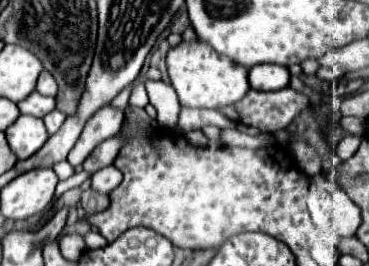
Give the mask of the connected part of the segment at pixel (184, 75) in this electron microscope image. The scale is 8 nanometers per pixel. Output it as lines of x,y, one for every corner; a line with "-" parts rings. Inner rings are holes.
181,42
167,54
167,70
171,86
175,88
183,108
221,108
231,106
245,98
251,90
247,80
247,68
223,58
215,50
207,48
205,42

